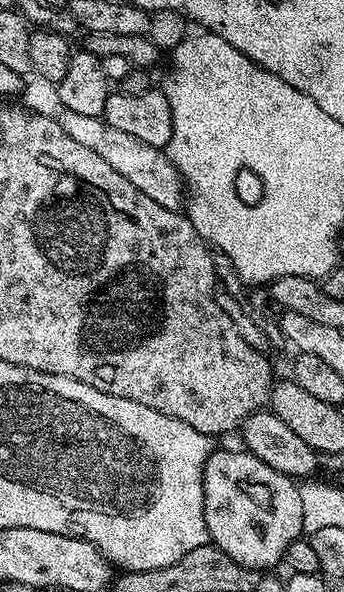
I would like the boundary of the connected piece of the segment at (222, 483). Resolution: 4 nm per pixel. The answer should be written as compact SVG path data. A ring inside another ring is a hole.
M244 448L238 450L214 449L203 468L203 508L207 520L209 541L231 560L243 564L248 570L272 571L282 565L287 544L303 534L303 500L298 483L283 472L275 472L271 464L263 464L254 454Z

